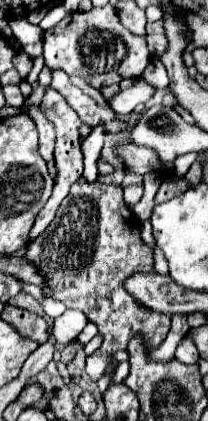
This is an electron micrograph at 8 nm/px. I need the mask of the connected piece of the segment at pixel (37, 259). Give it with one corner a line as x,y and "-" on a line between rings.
80,176
78,182
72,184
66,200
60,204
56,220
52,220
52,224
36,240
28,244
26,260
34,264
40,276
46,280
46,288
42,288
44,296
50,296
54,300
64,302
68,308
84,312
86,318
98,326
102,346
86,360
86,372
94,382
98,382
106,374
106,368
112,364
114,354
118,350
128,348
132,336
142,336
146,342
146,350
154,350
166,340
170,332
170,316
150,310
144,304
138,304
138,300
124,288
124,280
132,274
154,272
154,254
140,238
138,218
122,200
122,186
88,182
84,176

